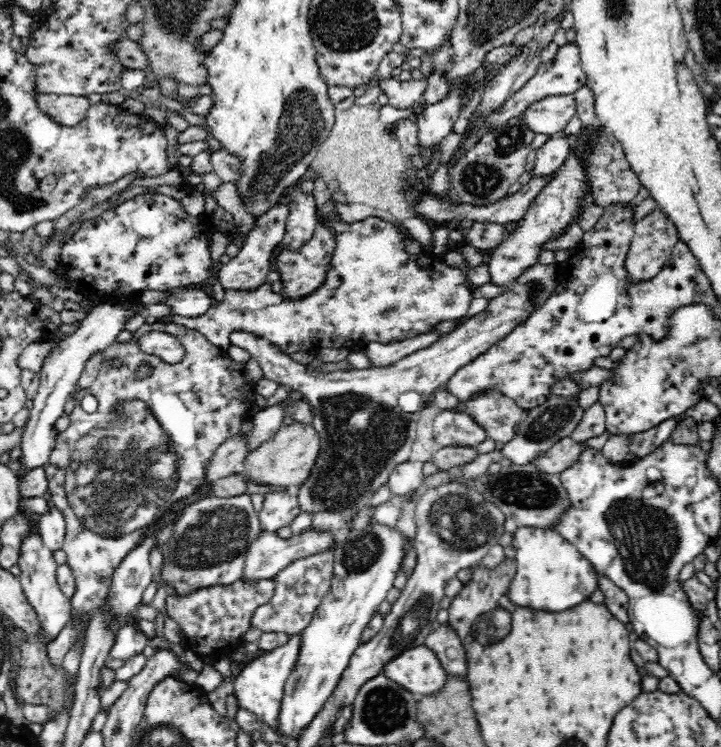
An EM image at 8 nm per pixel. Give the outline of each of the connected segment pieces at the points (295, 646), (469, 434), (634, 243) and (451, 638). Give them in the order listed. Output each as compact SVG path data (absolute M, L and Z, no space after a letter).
M300 635L290 636L284 646L274 648L272 652L266 651L258 654L258 660L248 660L241 666L233 678L234 693L238 698L238 704L244 711L254 713L264 726L270 726L274 730L278 722L278 710L281 708L280 700L283 698L285 683L292 673L299 658Z
M444 409L434 419L433 435L435 441L443 447L447 446L478 446L486 440L487 434L472 416L466 413L454 413Z
M659 209L650 212L642 220L635 222L631 244L625 260L626 281L628 285L640 285L657 277L663 266L670 260L674 246L678 242L675 226L660 213Z
M440 624L425 639L425 645L438 656L448 675L467 678L467 654L463 642L448 624Z

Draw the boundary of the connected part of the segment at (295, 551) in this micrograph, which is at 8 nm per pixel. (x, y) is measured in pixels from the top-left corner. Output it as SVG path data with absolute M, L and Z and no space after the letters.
M312 527L298 535L292 535L288 539L278 537L277 533L262 530L258 538L252 542L245 553L245 565L242 577L248 577L248 579L273 579L278 572L284 570L291 562L300 558L306 558L310 554L318 554L318 552L326 551L332 546L332 542L334 542L332 532L316 531Z

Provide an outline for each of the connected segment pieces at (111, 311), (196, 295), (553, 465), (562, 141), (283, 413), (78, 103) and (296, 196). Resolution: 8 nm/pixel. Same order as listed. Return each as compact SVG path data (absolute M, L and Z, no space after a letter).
M124 302L102 303L92 307L87 316L81 320L79 328L65 339L61 340L43 359L40 370L40 384L38 392L33 398L32 409L29 410L29 418L23 427L21 436L21 451L19 461L22 464L22 472L17 474L19 480L26 476L28 470L43 467L49 459L50 453L55 448L57 434L54 425L64 414L64 406L70 398L70 393L78 388L78 381L81 377L83 368L91 356L103 352L108 346L116 342L116 337L122 330L124 324L128 322L130 316L136 312L142 312L145 306L142 303L124 305Z
M179 288L166 291L164 302L171 308L171 312L186 318L202 316L210 308L210 302L214 299L210 291L188 290Z
M566 437L560 439L548 452L534 458L530 463L534 464L539 471L559 475L566 468L570 468L586 449L586 444L575 441L572 437Z
M561 135L552 136L537 150L536 165L532 170L532 177L550 177L564 164L571 152L567 140Z
M281 403L258 411L251 418L254 426L247 436L247 452L250 453L260 443L270 440L283 425L286 416L290 416L287 412L287 406L283 406Z
M37 94L36 101L44 114L64 127L82 122L91 105L87 96L65 94Z
M293 185L287 193L292 197L289 216L286 222L282 243L285 249L297 251L314 234L314 226L318 223L317 209L313 195L304 193L300 186Z

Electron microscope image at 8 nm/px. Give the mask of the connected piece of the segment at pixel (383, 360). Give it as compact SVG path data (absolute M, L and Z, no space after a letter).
M433 329L430 332L422 332L414 338L396 340L394 343L368 342L363 352L369 358L372 367L387 367L409 354L428 348L440 339L441 336Z

